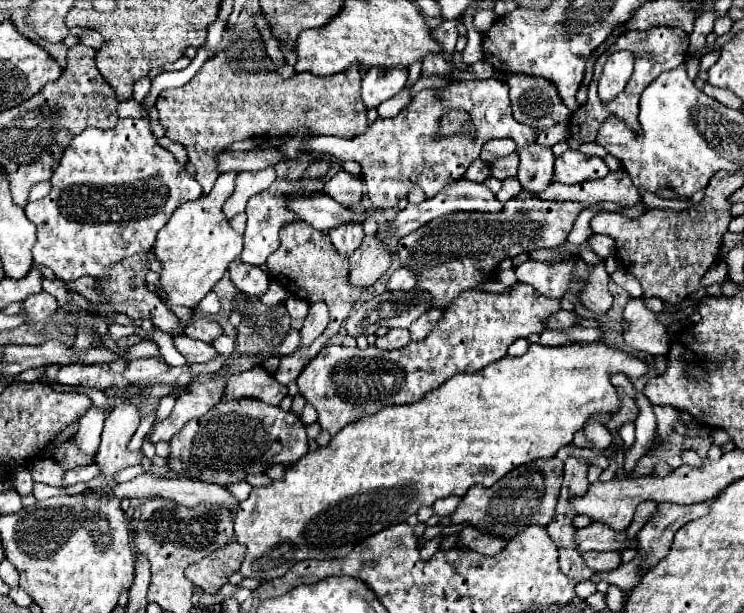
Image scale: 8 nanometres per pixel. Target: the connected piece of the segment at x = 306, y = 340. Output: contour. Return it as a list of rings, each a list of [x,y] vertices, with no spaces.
[[[316,302],[310,306],[310,312],[304,320],[304,326],[300,328],[300,346],[306,348],[310,346],[322,332],[324,326],[328,324],[328,310],[324,302]]]

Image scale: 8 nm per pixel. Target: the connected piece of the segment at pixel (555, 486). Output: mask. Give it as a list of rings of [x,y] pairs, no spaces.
[[[556,456],[518,466],[490,488],[472,486],[468,494],[460,500],[458,508],[452,512],[450,520],[452,524],[470,524],[484,534],[504,540],[512,540],[530,524],[546,526],[548,522],[552,522],[552,514],[556,510],[556,502],[562,486],[562,472],[564,472],[564,462],[558,460]]]

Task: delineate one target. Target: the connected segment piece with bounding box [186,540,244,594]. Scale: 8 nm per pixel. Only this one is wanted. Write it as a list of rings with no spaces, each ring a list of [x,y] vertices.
[[[232,540],[228,546],[216,550],[216,554],[210,554],[208,558],[188,566],[186,576],[206,594],[216,594],[228,582],[228,578],[238,572],[240,558],[244,558],[244,546]]]

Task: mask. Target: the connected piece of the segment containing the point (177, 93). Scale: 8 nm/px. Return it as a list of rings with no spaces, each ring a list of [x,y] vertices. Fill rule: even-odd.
[[[238,40],[238,44],[234,44],[232,50],[220,52],[218,56],[204,62],[204,66],[196,72],[196,76],[186,86],[182,86],[180,90],[174,90],[174,88],[164,90],[160,98],[156,100],[160,124],[164,126],[168,138],[172,142],[182,144],[188,152],[188,160],[196,166],[196,180],[202,186],[202,196],[212,190],[220,174],[216,170],[216,154],[222,154],[236,140],[280,138],[290,128],[298,128],[298,126],[308,126],[316,130],[318,134],[354,138],[368,128],[366,108],[360,98],[360,70],[358,68],[350,68],[350,70],[344,70],[332,76],[312,76],[304,72],[304,74],[292,76],[292,80],[284,80],[280,74],[266,72],[264,68],[246,70],[244,66],[250,64],[250,60],[240,60],[234,56],[234,52],[238,52],[244,44],[246,40]]]

